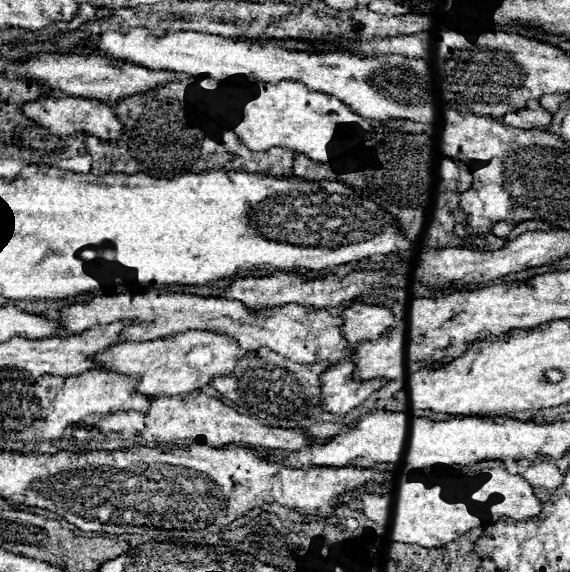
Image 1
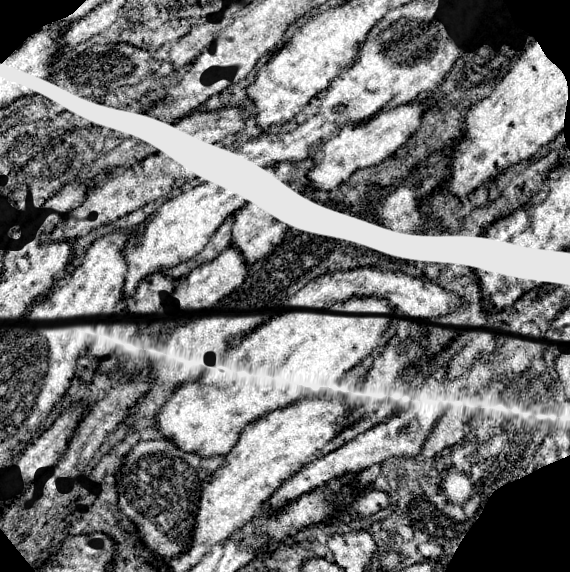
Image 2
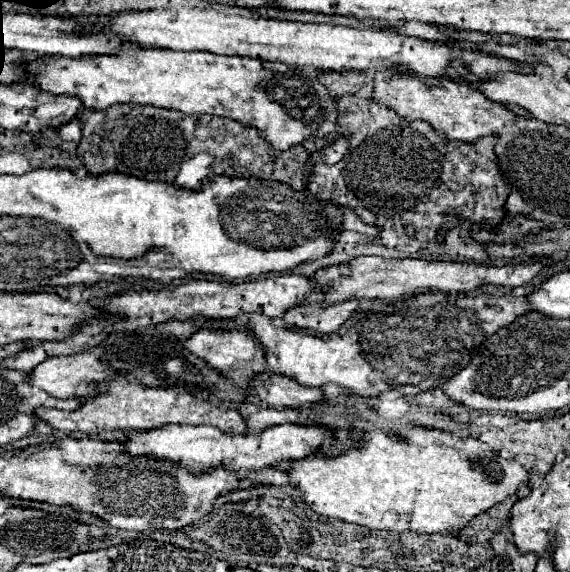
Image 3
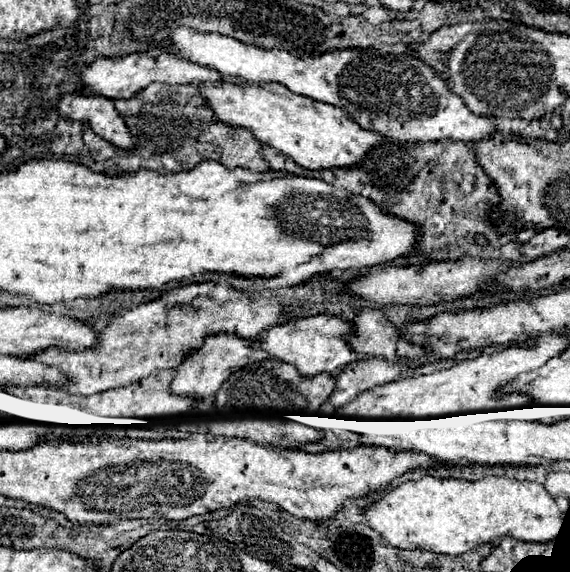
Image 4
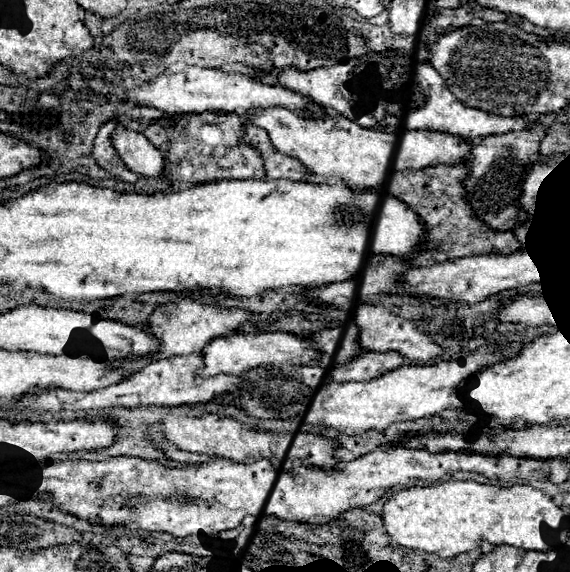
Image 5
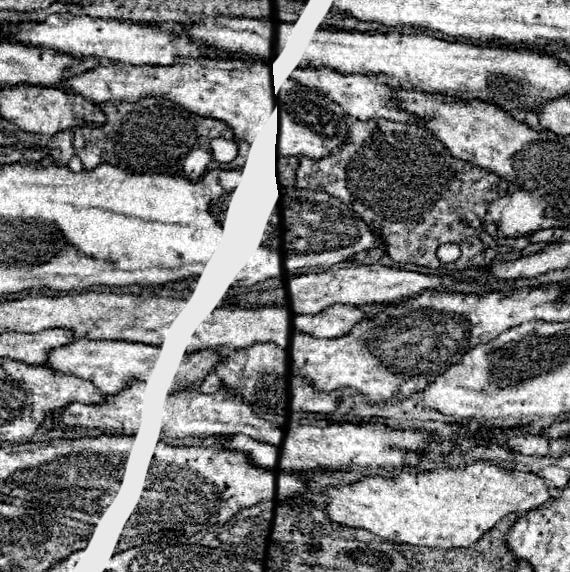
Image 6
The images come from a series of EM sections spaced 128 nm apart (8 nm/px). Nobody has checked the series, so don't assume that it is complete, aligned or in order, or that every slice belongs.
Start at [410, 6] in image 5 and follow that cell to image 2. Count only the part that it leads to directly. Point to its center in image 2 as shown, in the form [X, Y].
[350, 551]

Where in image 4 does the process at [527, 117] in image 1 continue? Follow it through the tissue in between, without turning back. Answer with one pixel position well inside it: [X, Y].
[549, 129]

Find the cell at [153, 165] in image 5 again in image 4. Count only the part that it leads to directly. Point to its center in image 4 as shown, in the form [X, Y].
[99, 111]

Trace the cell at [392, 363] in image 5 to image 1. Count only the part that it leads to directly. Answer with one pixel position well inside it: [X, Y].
[341, 394]

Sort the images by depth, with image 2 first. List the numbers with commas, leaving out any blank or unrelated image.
2, 5, 4, 1, 6, 3

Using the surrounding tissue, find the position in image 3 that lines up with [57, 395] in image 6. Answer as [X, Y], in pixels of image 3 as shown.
[69, 402]

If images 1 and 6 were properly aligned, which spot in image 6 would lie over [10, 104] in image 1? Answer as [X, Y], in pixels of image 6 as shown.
[0, 100]

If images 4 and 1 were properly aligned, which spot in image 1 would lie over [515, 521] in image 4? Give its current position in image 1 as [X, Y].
[503, 519]

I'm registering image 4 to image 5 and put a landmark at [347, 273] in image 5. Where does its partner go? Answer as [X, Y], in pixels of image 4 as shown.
[333, 271]

